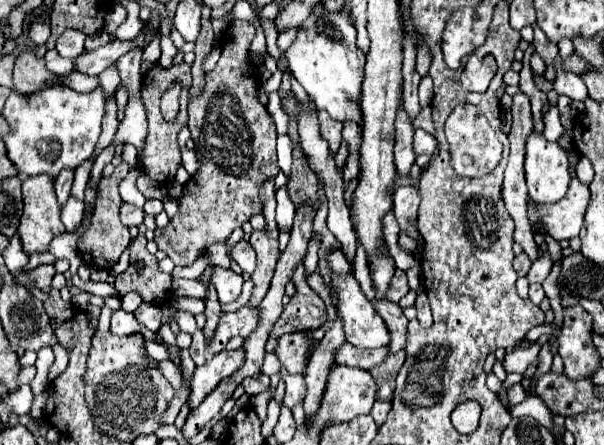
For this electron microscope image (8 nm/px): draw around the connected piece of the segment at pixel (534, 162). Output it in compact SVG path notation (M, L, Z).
M531 132L525 144L525 176L533 202L561 200L571 182L567 152L559 144L547 142L543 134Z

